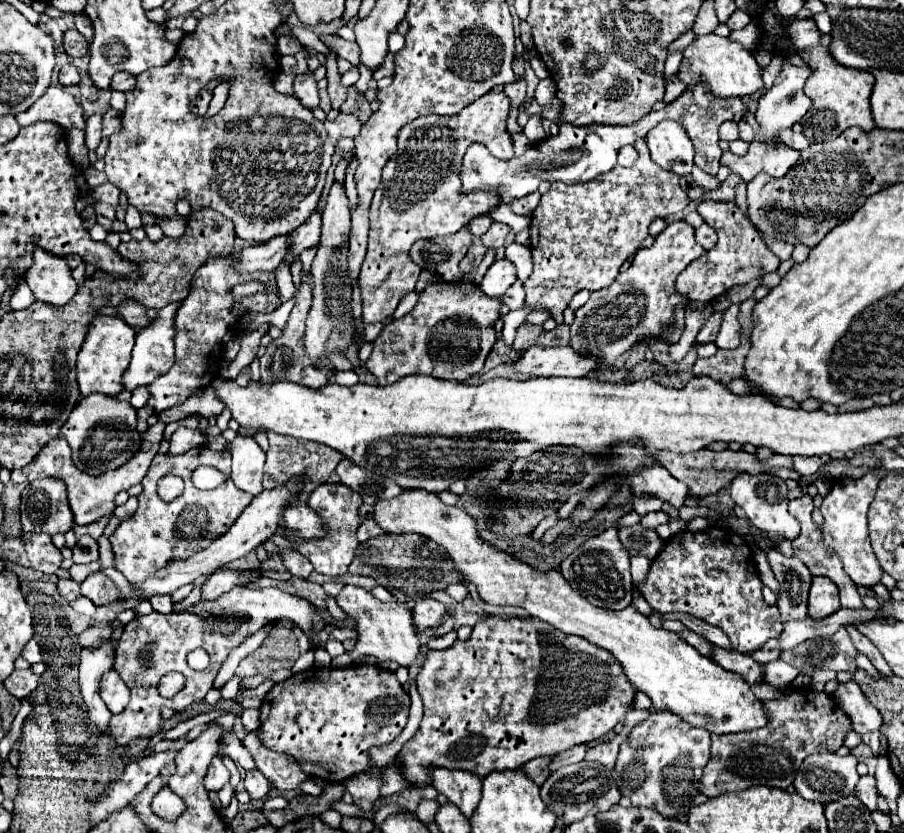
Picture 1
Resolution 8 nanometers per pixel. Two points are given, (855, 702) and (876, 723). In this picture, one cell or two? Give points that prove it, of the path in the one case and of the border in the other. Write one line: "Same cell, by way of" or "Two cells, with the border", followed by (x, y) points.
Same cell, by way of (864, 712)

